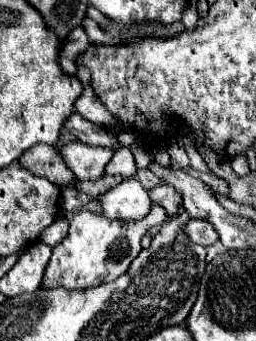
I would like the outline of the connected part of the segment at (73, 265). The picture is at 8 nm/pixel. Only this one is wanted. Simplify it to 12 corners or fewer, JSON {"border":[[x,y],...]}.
{"border":[[80,211],[52,249],[42,287],[88,289],[120,277],[144,233],[166,223]]}

